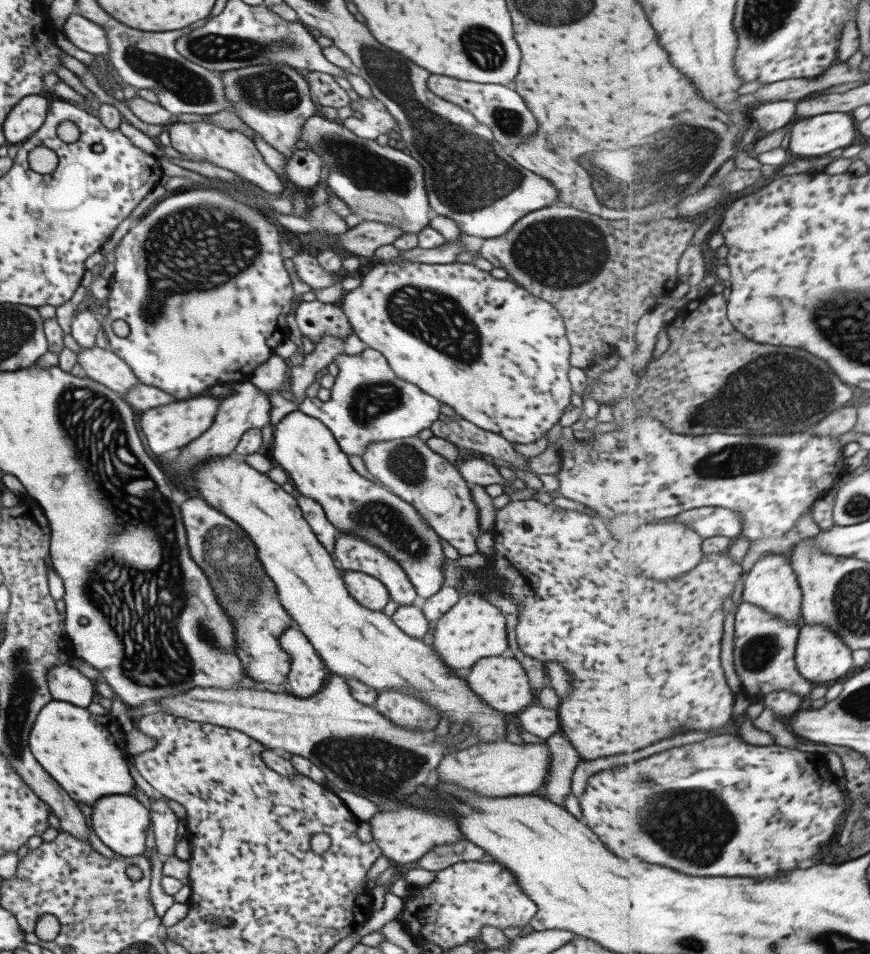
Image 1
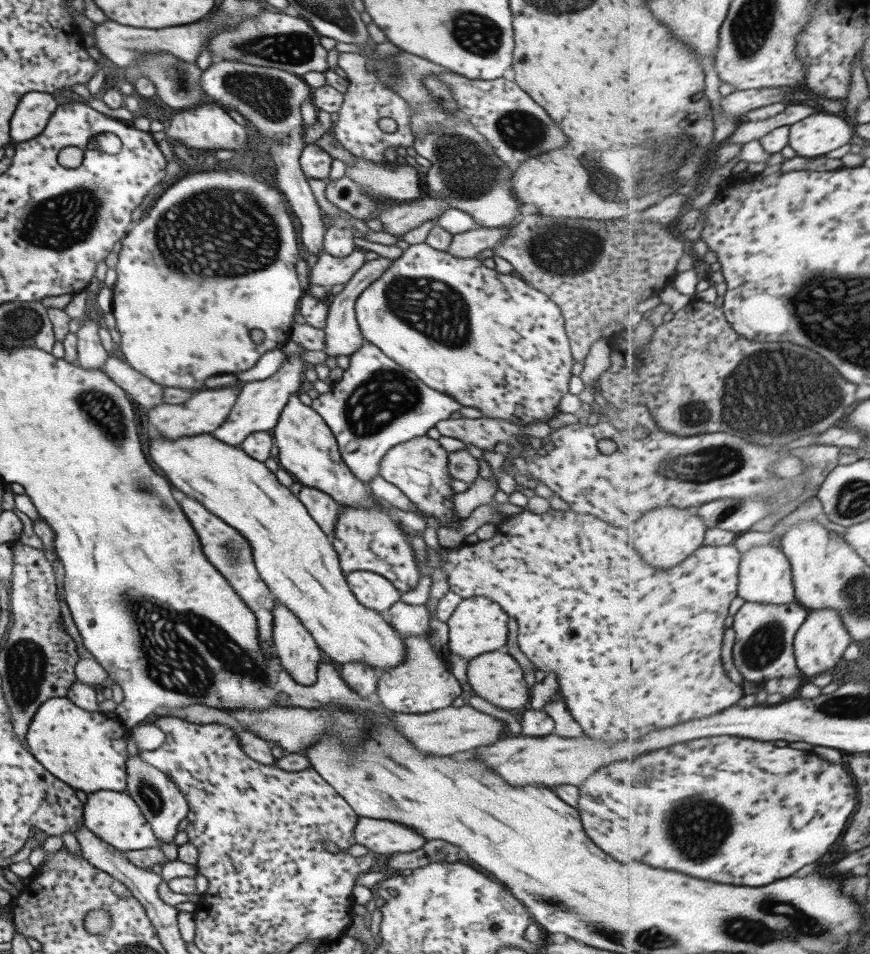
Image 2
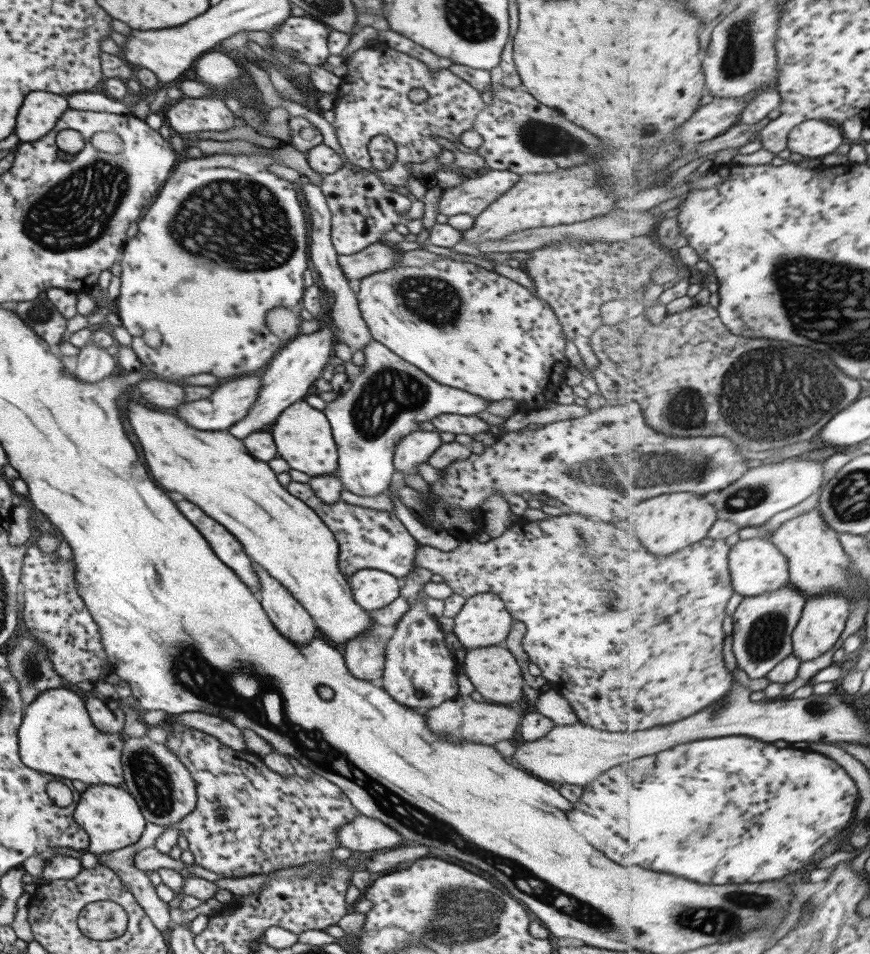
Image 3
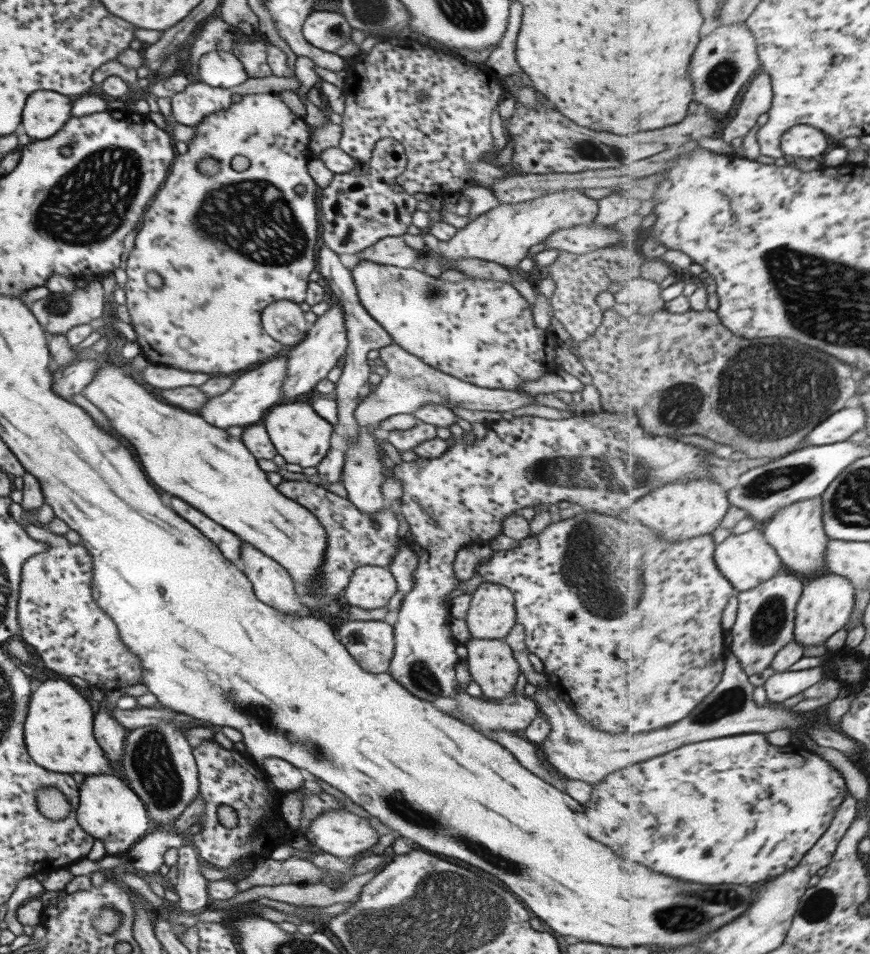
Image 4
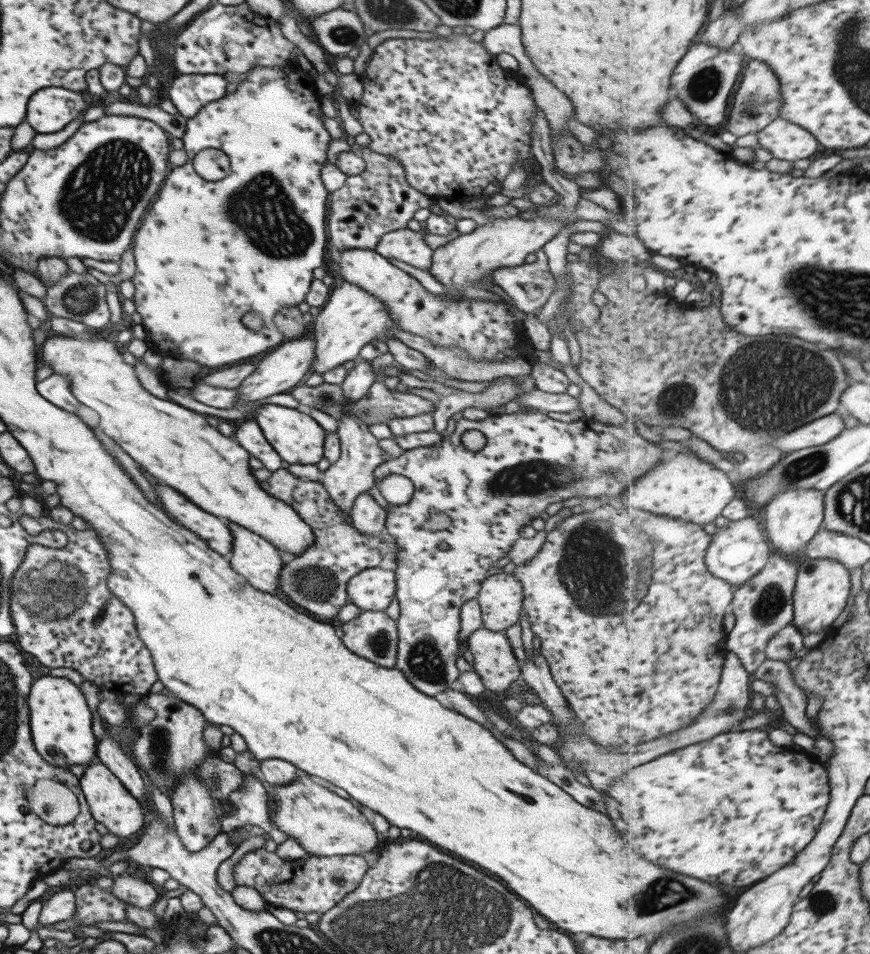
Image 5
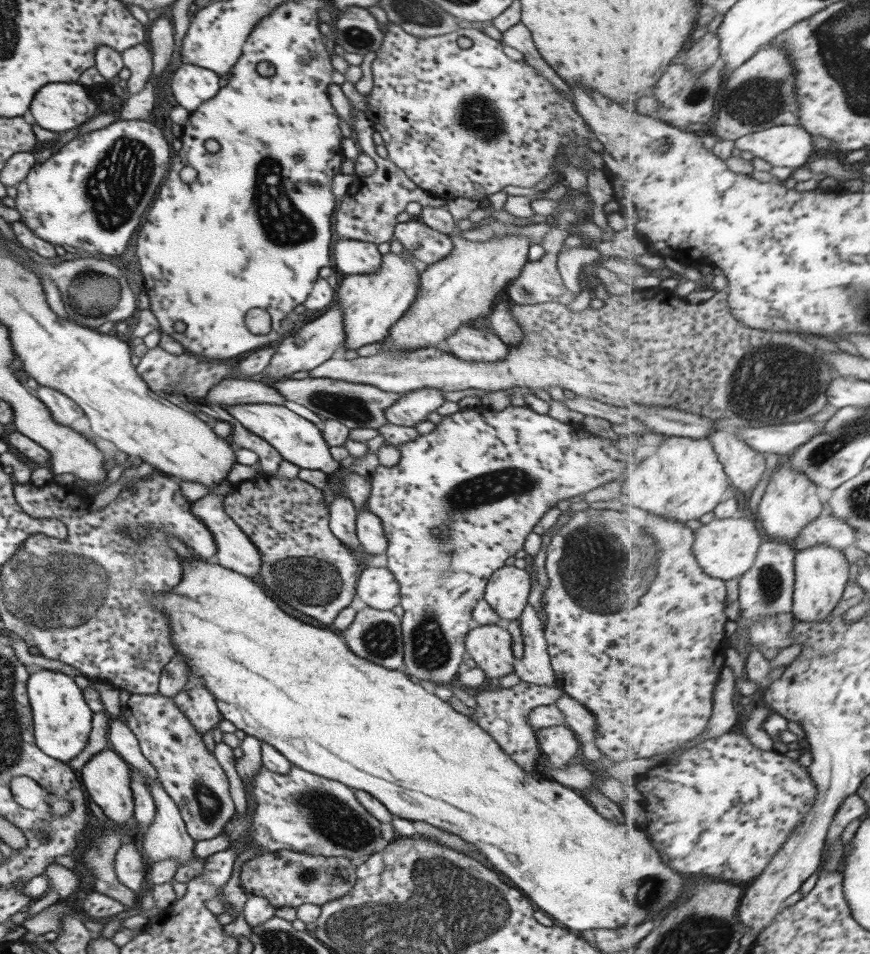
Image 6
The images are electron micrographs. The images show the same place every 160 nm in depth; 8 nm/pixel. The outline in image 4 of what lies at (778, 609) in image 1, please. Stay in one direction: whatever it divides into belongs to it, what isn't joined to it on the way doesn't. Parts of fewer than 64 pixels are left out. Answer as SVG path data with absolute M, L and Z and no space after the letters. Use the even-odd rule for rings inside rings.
M750 530L740 535L730 534L716 546L716 563L721 573L727 577L739 592L751 590L767 582L785 568L780 554L761 530Z

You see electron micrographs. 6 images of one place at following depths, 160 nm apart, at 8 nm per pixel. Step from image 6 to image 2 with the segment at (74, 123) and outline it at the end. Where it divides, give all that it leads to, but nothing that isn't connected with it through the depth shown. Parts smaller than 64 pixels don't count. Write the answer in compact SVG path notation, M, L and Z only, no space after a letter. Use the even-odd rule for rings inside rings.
M28 92L20 100L8 126L10 140L14 144L37 136L57 108L57 102L49 93Z

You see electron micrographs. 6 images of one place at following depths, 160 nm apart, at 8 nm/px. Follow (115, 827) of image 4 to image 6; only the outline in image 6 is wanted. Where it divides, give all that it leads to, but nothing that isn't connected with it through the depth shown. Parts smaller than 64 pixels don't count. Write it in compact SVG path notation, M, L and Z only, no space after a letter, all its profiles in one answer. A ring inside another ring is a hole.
M103 749L89 757L89 761L85 762L78 773L81 787L87 798L90 798L118 828L125 825L125 820L134 816L134 802L129 780L131 775L132 769L121 757L108 749Z

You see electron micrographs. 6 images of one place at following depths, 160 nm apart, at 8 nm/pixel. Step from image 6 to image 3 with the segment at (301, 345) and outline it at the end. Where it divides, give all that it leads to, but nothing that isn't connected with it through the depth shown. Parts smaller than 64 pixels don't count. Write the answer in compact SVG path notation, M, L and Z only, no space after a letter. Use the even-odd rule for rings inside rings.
M245 374L238 379L225 382L223 386L218 386L209 398L197 400L197 402L187 402L177 408L177 416L187 422L189 426L197 430L218 430L225 431L235 422L239 422L251 409L255 403L259 388L261 386L261 377Z

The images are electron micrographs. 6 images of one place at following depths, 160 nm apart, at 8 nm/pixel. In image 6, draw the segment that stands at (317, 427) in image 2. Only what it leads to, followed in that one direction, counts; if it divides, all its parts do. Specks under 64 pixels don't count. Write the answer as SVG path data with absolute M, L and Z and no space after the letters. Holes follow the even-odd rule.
M249 403L225 406L222 409L227 411L231 418L235 418L243 428L256 434L275 448L283 460L295 464L299 469L320 470L327 475L341 467L341 463L331 459L327 451L328 444L315 425L291 410L287 410L283 405Z

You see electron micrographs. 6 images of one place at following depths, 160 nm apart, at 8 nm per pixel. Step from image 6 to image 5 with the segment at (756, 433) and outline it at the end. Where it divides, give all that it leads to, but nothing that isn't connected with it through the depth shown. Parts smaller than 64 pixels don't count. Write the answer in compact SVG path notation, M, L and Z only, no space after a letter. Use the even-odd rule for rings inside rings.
M839 412L817 418L789 434L777 437L772 444L779 448L784 454L811 448L811 446L821 446L839 436L845 430L845 420Z

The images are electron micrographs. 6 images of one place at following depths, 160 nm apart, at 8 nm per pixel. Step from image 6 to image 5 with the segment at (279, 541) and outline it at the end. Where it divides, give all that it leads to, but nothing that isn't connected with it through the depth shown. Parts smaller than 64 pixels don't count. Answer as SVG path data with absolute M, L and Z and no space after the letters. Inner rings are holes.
M277 469L274 470L270 475L269 478L266 478L265 480L262 480L259 482L259 485L261 487L261 490L264 490L265 492L273 495L277 500L280 500L281 502L284 502L287 506L290 506L303 522L307 526L310 526L311 533L313 533L313 544L309 545L307 548L303 549L303 552L300 552L298 555L293 555L291 558L289 558L289 555L283 555L282 565L278 572L278 586L279 590L281 590L281 594L285 594L285 598L287 600L292 600L293 604L295 606L301 606L301 608L305 608L305 610L311 614L314 618L317 618L318 620L325 620L330 621L334 616L336 616L337 611L344 605L350 602L349 597L346 593L346 584L347 581L352 577L355 576L358 572L361 572L361 570L365 570L366 568L373 568L377 567L379 564L379 561L381 560L381 550L379 550L379 544L381 543L381 540L379 540L377 535L361 535L359 531L356 528L352 527L351 519L349 517L349 514L346 514L346 512L342 512L342 510L338 510L338 508L333 504L333 501L329 498L329 495L327 494L327 491L322 487L322 484L320 481L305 481L304 479L297 478L296 476L293 476L292 474L289 474L289 471L287 469Z

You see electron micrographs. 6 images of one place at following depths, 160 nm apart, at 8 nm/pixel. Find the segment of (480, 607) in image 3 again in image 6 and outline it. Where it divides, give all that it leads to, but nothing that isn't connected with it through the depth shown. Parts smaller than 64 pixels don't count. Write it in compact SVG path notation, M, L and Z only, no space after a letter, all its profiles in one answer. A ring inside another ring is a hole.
M520 563L503 565L489 576L482 599L495 611L495 614L502 618L503 623L515 620L526 605L527 594L529 594L529 580L528 572Z

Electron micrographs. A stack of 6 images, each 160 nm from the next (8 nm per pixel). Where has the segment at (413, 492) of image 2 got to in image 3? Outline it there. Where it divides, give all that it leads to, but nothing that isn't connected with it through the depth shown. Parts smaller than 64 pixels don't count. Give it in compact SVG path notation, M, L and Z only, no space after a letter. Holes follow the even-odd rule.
M417 429L402 436L395 445L392 458L395 478L398 480L402 473L417 473L416 466L421 462L426 463L429 455L433 454L441 443L438 431Z

